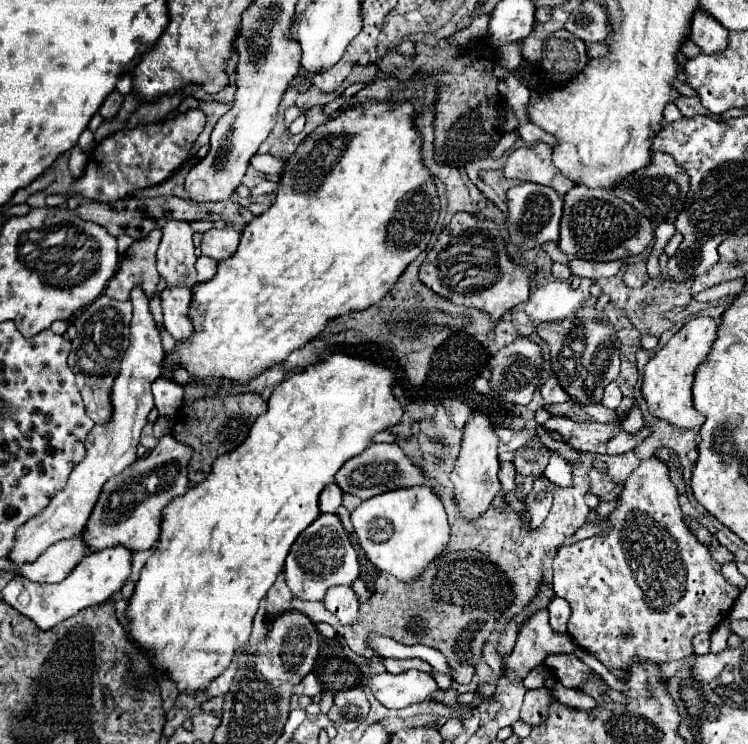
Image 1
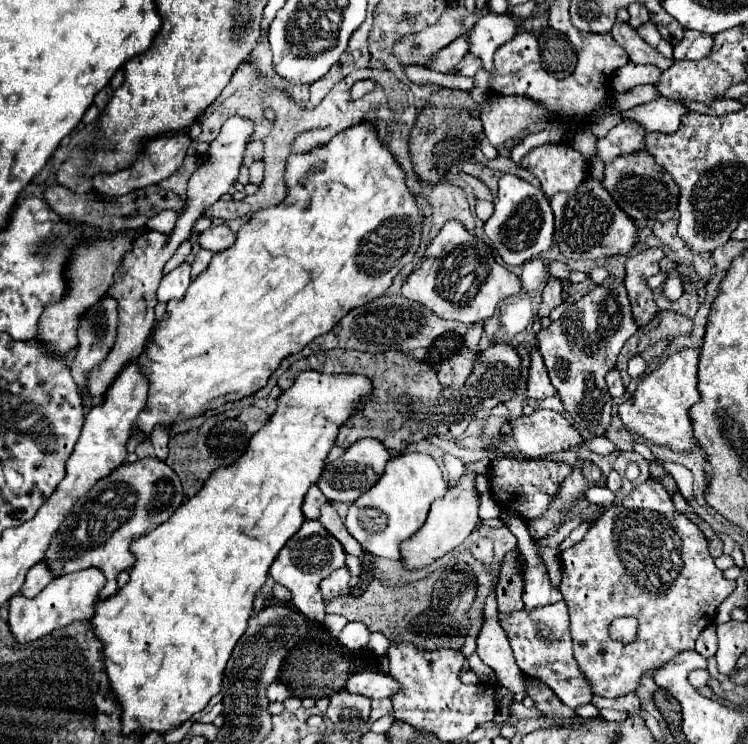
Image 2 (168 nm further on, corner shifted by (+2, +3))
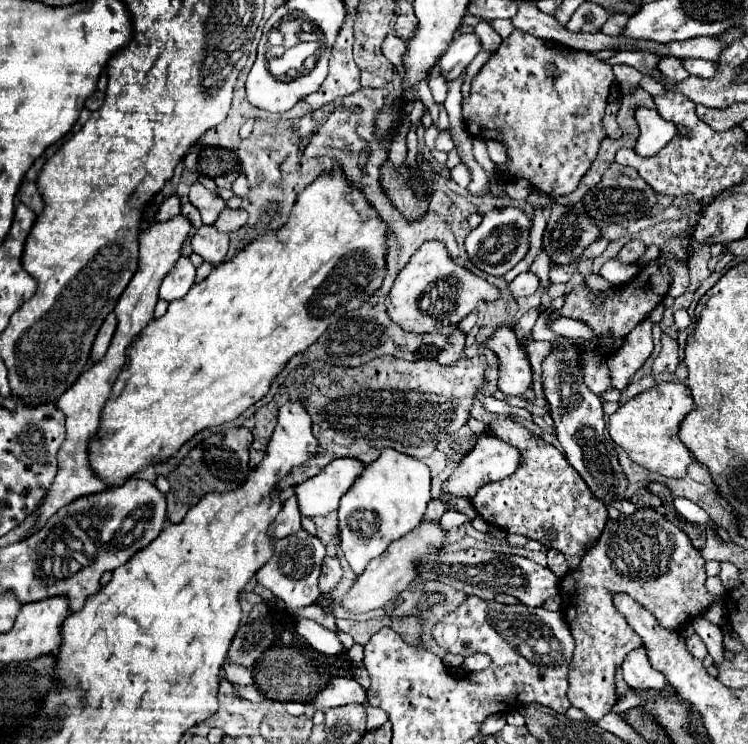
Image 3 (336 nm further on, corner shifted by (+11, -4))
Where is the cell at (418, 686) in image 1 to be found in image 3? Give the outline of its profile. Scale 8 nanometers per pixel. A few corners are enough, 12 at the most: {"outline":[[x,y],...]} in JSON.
{"outline":[[335,677],[311,701],[315,709],[365,703],[367,689]]}

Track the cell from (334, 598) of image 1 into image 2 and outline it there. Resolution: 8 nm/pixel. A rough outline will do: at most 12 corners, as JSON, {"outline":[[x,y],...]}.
{"outline":[[346,566],[322,580],[322,596],[334,600],[344,592],[350,572]]}

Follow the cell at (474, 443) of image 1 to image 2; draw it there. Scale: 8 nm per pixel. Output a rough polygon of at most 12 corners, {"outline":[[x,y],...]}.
{"outline":[[476,474],[432,504],[400,544],[406,570],[460,546],[478,518]]}

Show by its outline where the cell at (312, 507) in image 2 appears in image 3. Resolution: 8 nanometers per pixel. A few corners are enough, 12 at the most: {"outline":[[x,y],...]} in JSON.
{"outline":[[289,497],[273,521],[273,539],[293,535],[301,527],[297,499]]}

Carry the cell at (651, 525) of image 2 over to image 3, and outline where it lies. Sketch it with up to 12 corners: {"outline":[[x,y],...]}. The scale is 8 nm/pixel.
{"outline":[[651,507],[609,519],[559,581],[575,639],[567,697],[599,721],[641,637],[627,593],[681,633],[725,595]]}

